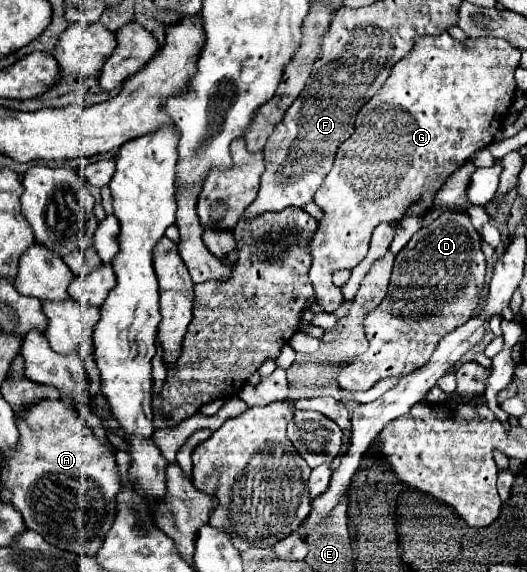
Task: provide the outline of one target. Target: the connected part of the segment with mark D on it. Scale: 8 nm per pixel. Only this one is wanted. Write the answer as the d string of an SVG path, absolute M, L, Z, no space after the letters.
M444 211L438 219L434 219L434 223L414 233L406 247L396 255L386 299L374 311L370 311L364 321L364 331L370 341L370 347L362 355L338 365L338 385L350 391L364 391L384 377L412 373L414 369L426 365L438 341L462 323L466 323L476 313L480 303L480 291L484 287L484 275L486 257L480 249L480 235L472 227L468 213Z

